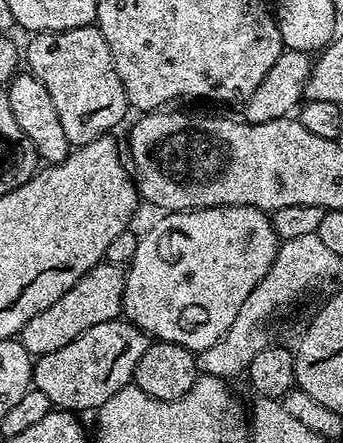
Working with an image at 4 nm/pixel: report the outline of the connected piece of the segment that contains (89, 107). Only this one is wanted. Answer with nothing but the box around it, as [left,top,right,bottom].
[23,26,130,146]

